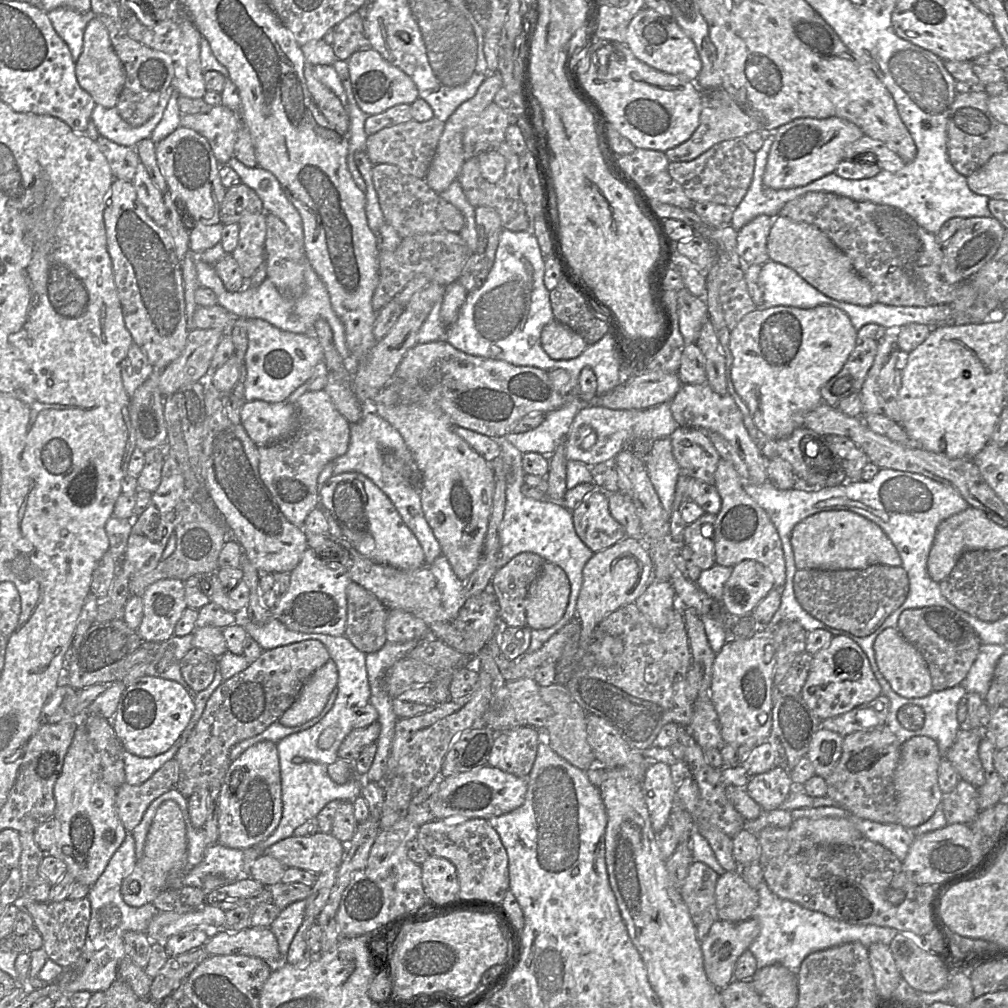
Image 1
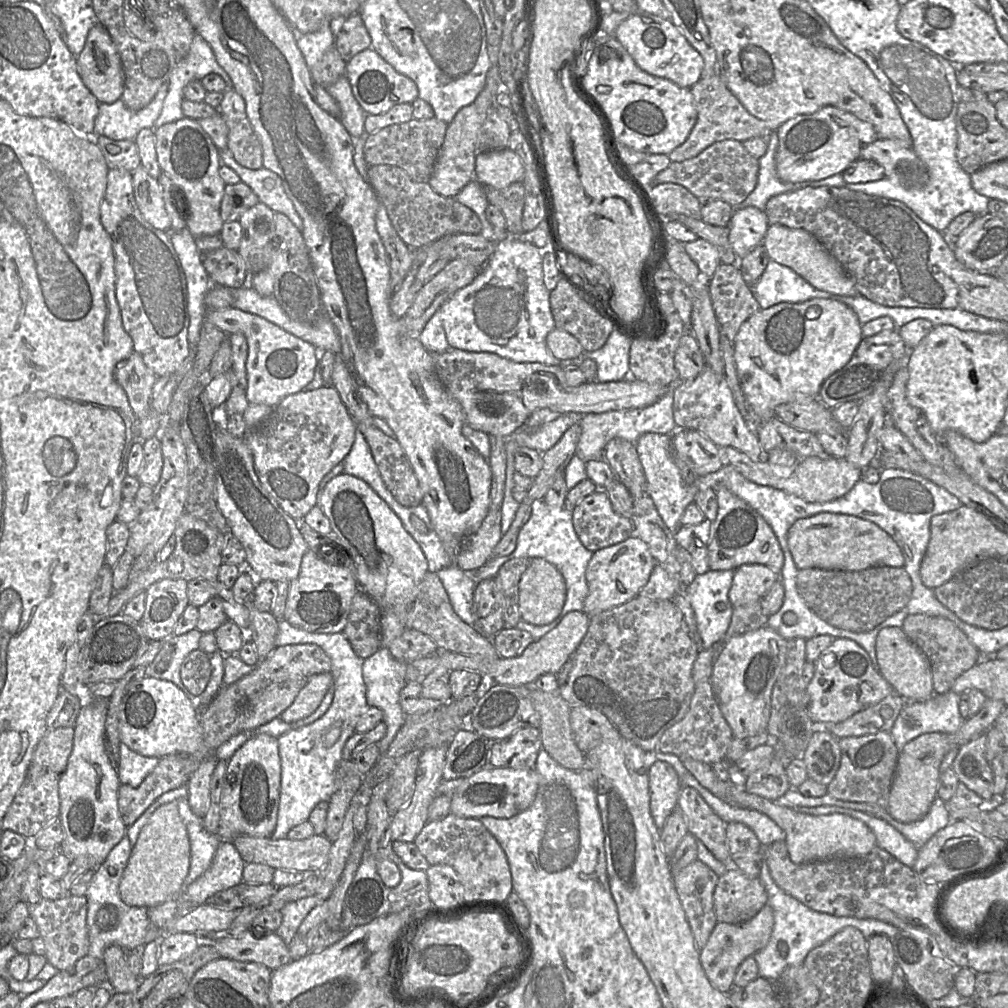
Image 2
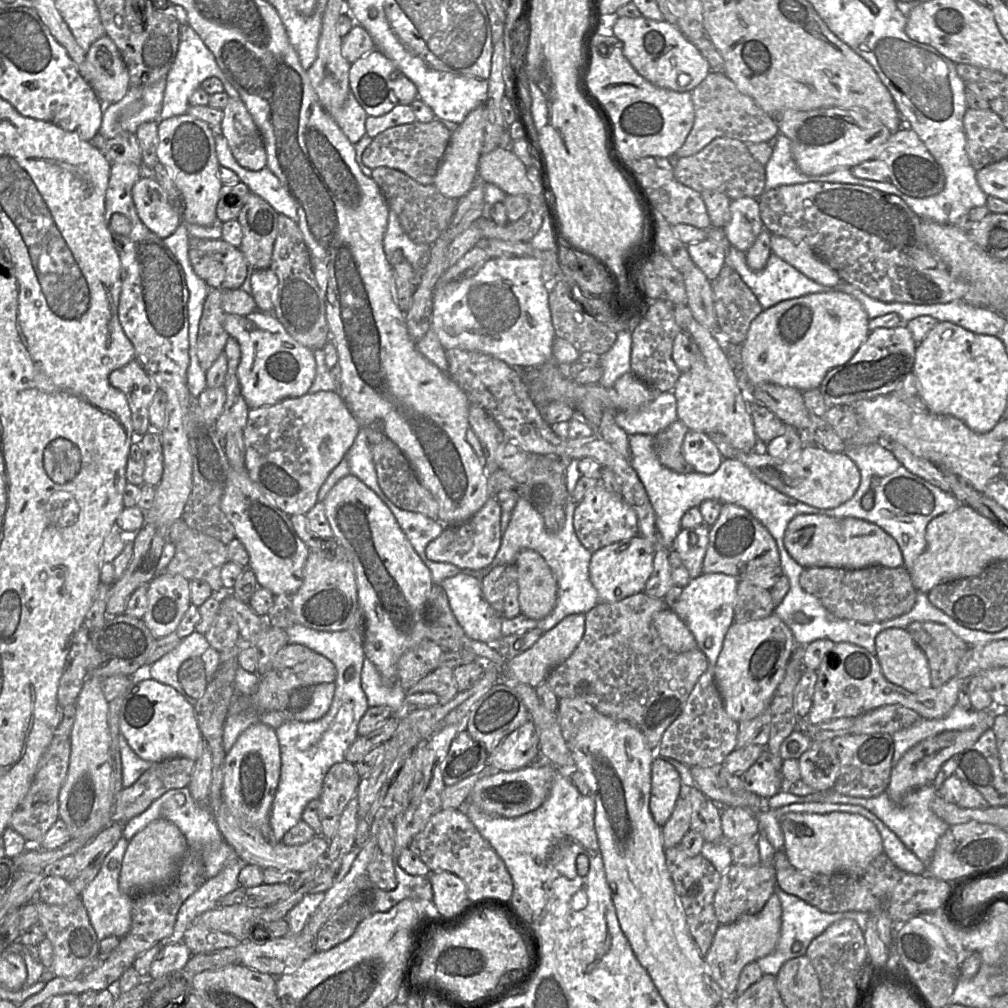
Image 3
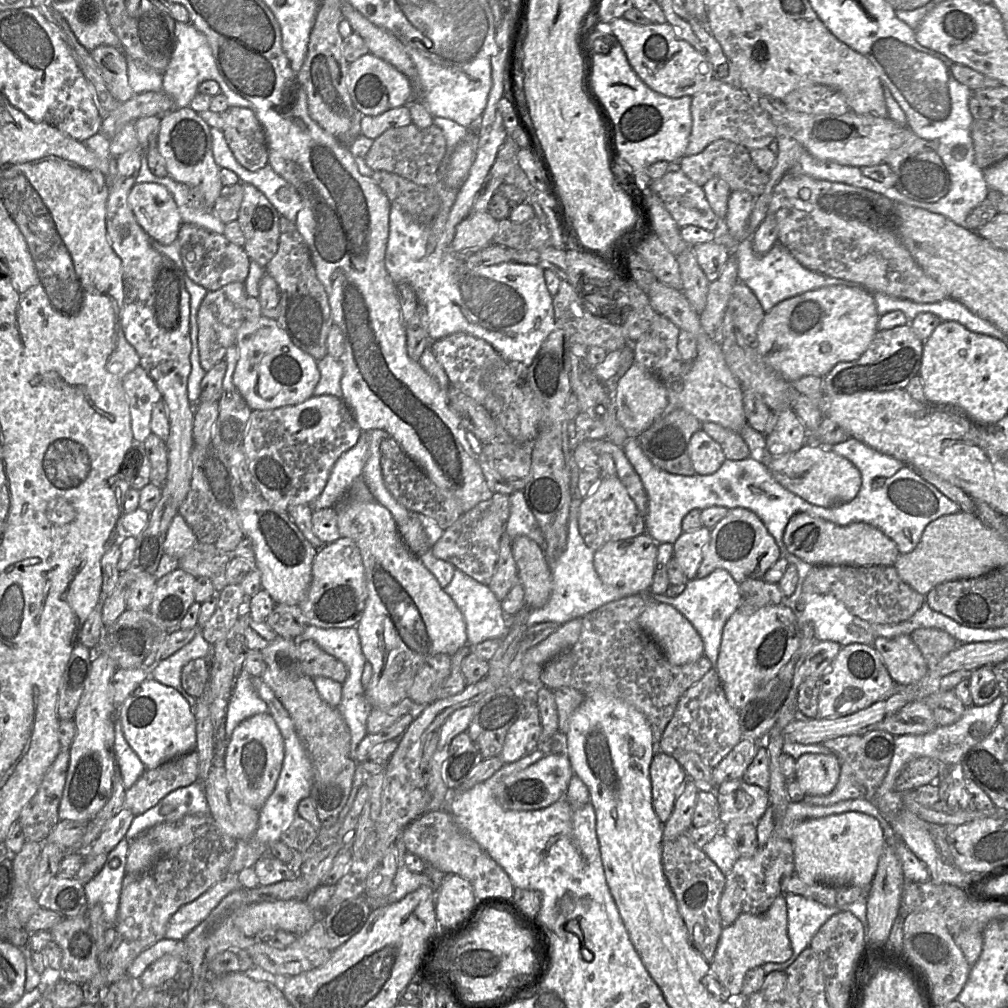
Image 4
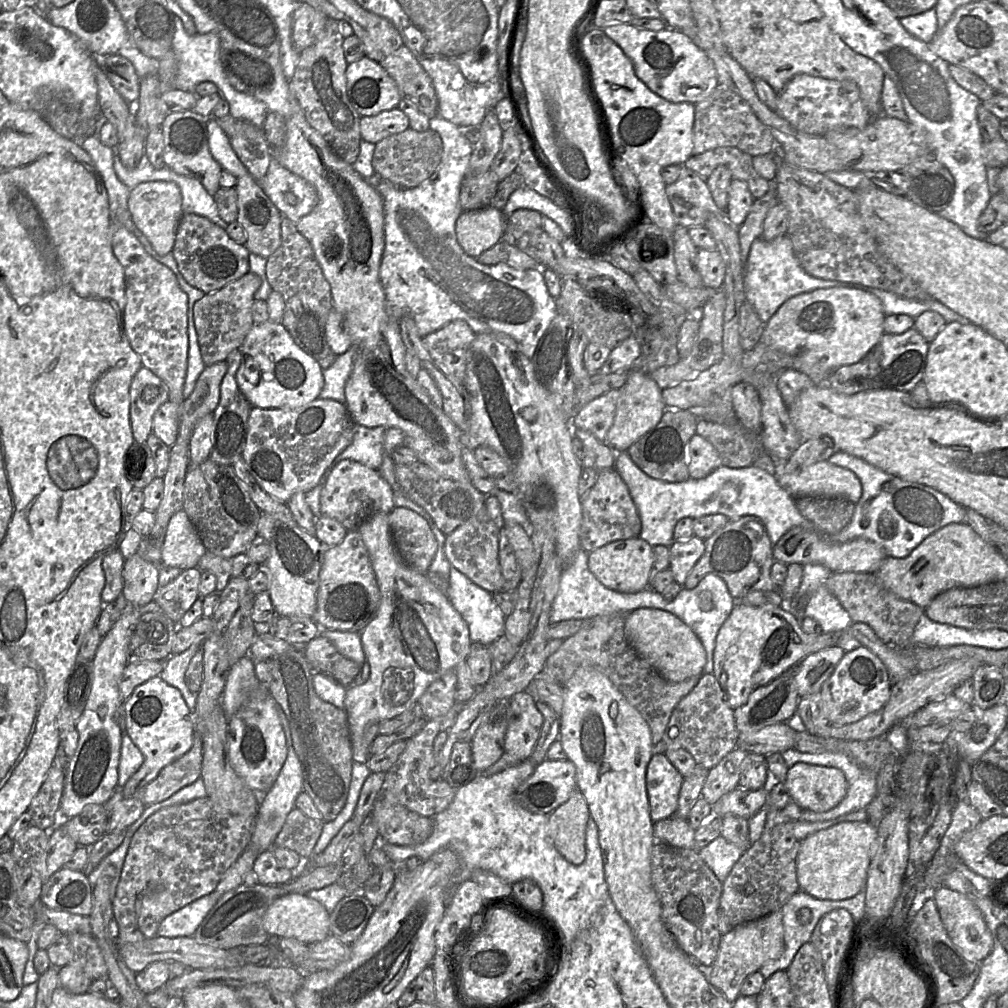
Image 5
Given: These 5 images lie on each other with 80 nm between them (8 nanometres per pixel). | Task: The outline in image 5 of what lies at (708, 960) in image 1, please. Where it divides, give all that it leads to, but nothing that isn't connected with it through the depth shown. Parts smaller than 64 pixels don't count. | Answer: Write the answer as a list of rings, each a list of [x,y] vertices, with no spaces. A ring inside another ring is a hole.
[[[778,910],[755,921],[740,924],[722,935],[716,960],[709,968],[700,967],[700,970],[708,982],[733,1004],[740,995],[746,977],[759,971],[766,962],[779,959],[784,949],[782,912]]]

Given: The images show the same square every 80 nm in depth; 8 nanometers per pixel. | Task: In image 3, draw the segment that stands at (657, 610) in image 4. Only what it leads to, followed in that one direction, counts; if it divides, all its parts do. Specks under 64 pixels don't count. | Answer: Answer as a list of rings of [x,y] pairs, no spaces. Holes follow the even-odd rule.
[[[666,607],[657,612],[652,623],[663,644],[671,651],[685,652],[697,648],[693,634],[673,609]]]

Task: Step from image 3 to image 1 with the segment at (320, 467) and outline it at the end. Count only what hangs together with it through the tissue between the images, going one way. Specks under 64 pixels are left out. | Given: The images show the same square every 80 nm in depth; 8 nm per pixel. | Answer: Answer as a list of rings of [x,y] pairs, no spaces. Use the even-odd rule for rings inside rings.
[[[306,391],[295,402],[296,428],[286,439],[258,447],[259,474],[288,521],[303,526],[310,512],[319,506],[318,476],[323,468],[346,453],[350,423],[336,409],[324,391]]]

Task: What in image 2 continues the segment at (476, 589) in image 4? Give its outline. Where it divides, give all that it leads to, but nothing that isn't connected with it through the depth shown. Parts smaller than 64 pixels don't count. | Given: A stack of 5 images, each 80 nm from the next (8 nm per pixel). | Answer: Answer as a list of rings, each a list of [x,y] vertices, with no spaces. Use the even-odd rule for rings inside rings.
[[[456,565],[439,570],[437,576],[447,592],[450,604],[456,615],[462,621],[474,627],[477,622],[477,615],[473,596],[478,583],[468,577]]]

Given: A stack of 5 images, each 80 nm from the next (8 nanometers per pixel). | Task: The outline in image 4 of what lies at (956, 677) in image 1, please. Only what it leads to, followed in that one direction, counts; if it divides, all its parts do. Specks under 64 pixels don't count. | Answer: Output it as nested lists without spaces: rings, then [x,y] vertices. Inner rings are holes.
[[[919,628],[910,634],[928,669],[935,667],[960,644],[950,634],[936,628]]]

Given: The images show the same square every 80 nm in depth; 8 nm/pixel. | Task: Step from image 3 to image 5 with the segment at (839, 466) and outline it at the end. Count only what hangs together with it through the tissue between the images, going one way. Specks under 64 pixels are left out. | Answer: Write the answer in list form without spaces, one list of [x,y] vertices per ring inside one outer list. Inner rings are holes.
[[[820,461],[798,471],[786,472],[782,468],[784,462],[776,462],[775,477],[779,486],[793,498],[820,497],[843,498],[856,504],[861,498],[862,487],[859,478],[850,470]]]

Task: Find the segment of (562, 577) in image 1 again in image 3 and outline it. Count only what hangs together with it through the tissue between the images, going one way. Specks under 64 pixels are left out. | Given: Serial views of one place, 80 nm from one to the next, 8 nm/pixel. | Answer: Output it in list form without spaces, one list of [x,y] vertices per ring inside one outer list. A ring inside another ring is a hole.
[[[534,550],[520,551],[514,562],[518,572],[521,614],[540,620],[549,615],[557,601],[555,576],[544,558]]]

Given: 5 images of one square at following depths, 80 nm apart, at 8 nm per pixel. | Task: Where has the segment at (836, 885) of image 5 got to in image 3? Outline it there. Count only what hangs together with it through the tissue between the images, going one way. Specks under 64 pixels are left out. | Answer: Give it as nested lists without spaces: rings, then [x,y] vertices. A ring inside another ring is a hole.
[[[792,812],[784,814],[779,823],[784,835],[785,854],[790,864],[802,872],[862,875],[872,861],[884,852],[876,826],[858,814]]]

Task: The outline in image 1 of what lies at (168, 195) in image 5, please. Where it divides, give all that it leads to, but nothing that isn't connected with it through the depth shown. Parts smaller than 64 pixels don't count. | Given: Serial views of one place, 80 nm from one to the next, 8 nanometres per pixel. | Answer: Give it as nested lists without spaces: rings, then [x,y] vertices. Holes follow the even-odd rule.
[[[140,162],[131,181],[135,187],[138,199],[145,207],[148,215],[159,226],[165,227],[167,218],[165,213],[164,195],[152,182],[145,166]]]

